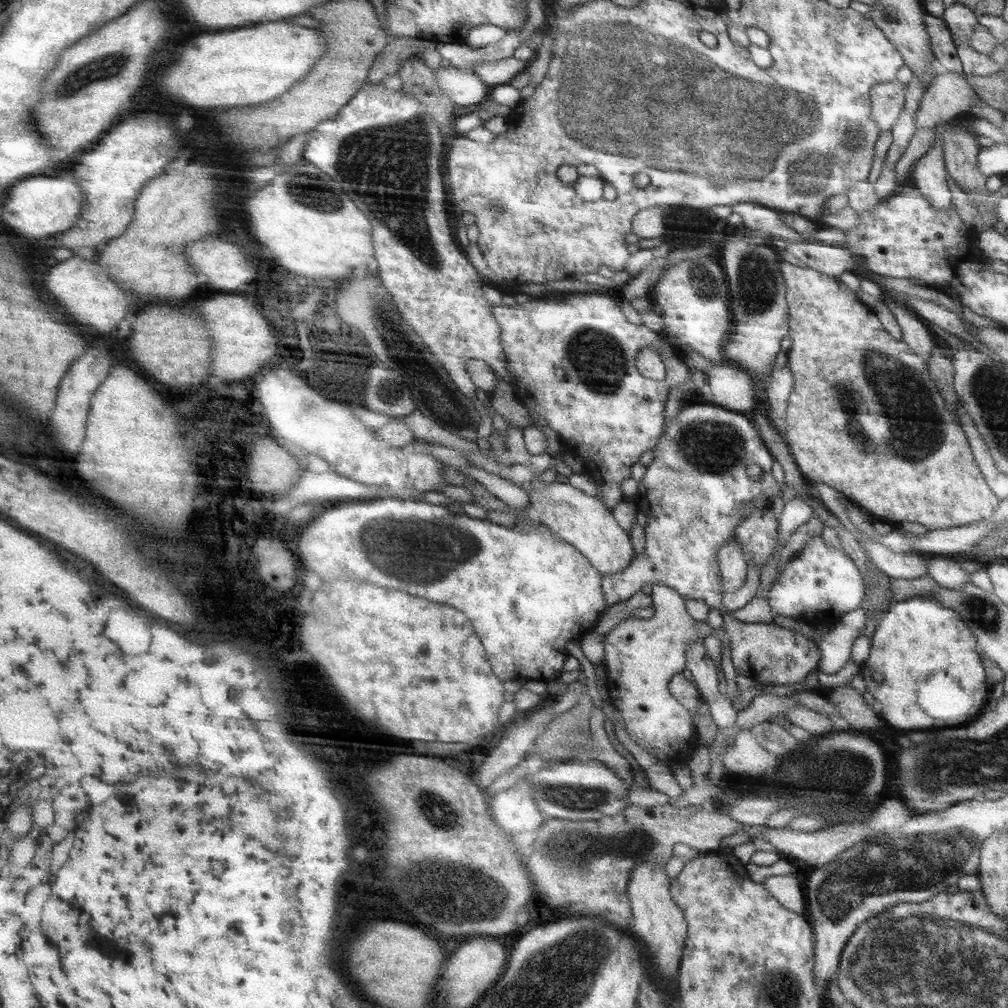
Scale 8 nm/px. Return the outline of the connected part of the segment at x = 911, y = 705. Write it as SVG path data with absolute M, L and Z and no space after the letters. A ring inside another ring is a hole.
M913 594L909 599L892 603L881 615L870 642L871 649L868 659L859 664L861 675L866 682L867 690L870 694L874 694L880 716L891 726L902 728L902 730L918 730L918 728L930 728L930 726L938 726L938 728L954 726L960 722L968 723L968 718L973 720L988 706L990 690L988 682L986 682L983 658L978 650L978 641L958 612L939 603L934 597ZM936 672L946 672L960 686L962 694L958 694L958 696L962 698L962 702L956 702L956 704L960 704L960 706L956 706L958 718L948 718L948 720L932 718L918 704L918 680L930 680Z

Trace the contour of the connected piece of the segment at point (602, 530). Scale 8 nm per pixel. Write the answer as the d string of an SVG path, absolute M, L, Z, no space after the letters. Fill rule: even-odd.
M550 482L536 484L531 492L531 516L552 526L566 541L574 544L603 576L622 572L638 555L633 548L632 538L616 517L600 499L584 493L570 483Z

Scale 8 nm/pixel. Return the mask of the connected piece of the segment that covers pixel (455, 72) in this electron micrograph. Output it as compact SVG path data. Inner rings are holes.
M449 67L436 72L444 92L461 106L481 107L491 96L494 86L473 70Z

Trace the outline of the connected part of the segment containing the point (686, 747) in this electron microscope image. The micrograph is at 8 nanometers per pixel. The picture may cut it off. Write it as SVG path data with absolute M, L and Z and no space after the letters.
M653 584L653 606L655 613L650 618L624 619L620 621L605 636L605 665L609 682L611 702L624 718L625 730L637 745L645 751L654 748L666 754L668 765L682 765L688 762L695 745L694 723L692 713L678 700L674 699L669 691L670 679L687 668L687 648L693 640L702 637L696 627L697 620L689 615L686 608L685 597L665 584Z

